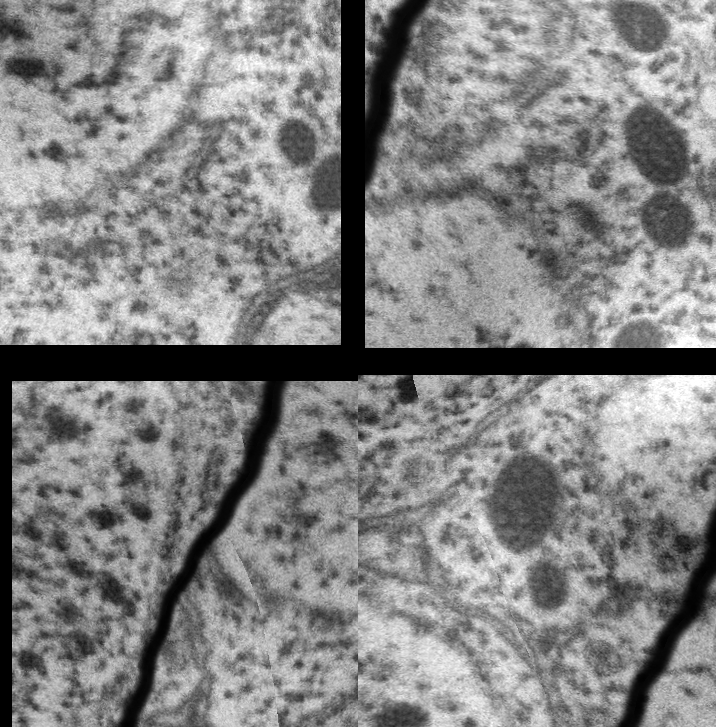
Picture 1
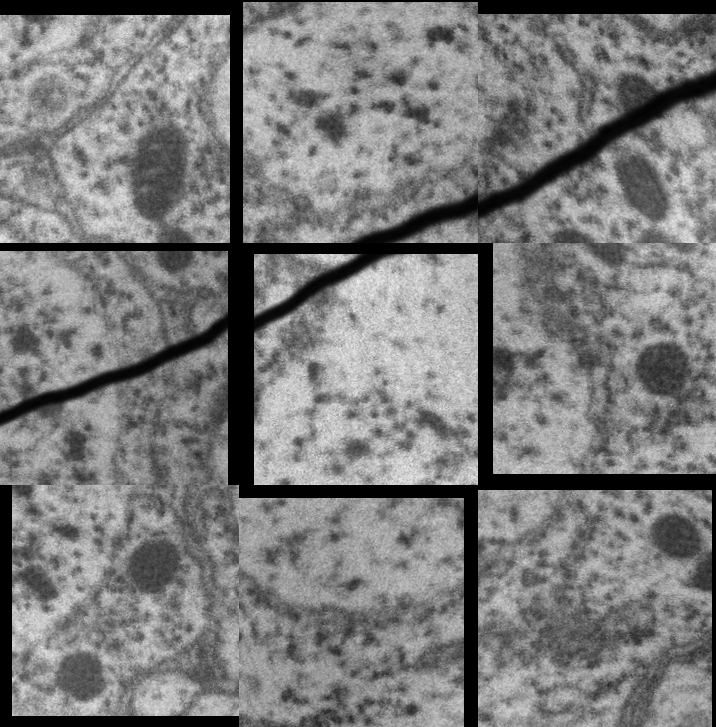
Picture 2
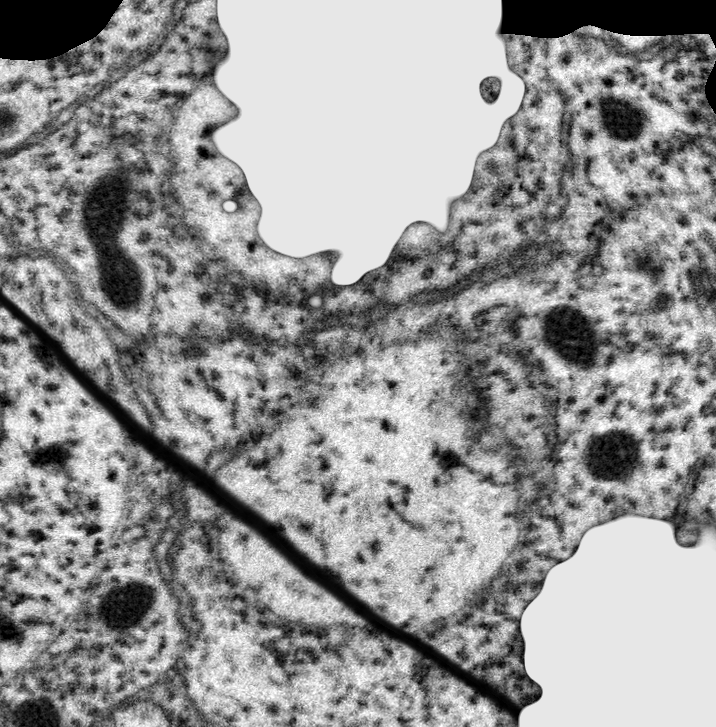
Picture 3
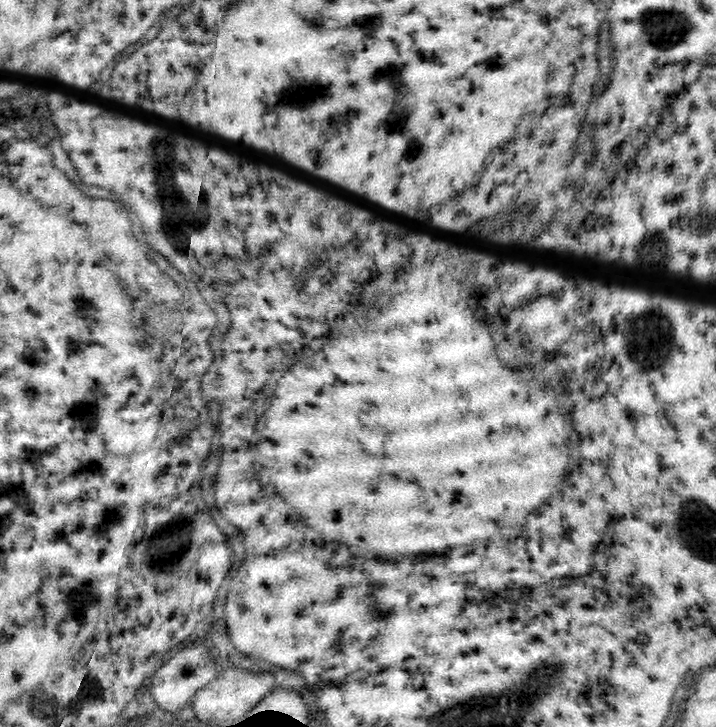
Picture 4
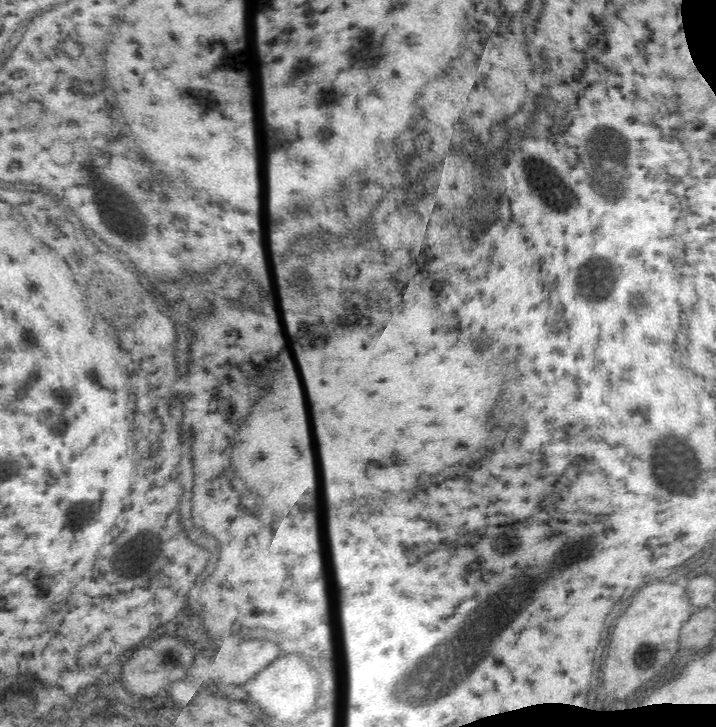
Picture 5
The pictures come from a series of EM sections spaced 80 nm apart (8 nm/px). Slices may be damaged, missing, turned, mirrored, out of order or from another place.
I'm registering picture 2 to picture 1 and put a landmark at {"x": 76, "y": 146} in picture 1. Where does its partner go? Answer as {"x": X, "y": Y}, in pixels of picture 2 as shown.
{"x": 457, "y": 546}

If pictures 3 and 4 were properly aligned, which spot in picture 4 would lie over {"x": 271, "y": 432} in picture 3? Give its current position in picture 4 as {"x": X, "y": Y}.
{"x": 321, "y": 329}

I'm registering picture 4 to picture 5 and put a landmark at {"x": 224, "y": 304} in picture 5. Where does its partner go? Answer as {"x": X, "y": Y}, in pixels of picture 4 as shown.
{"x": 268, "y": 303}

